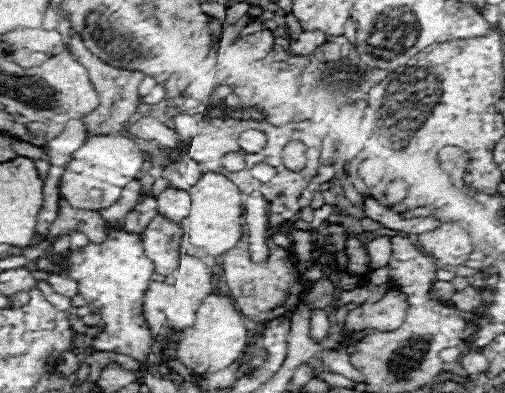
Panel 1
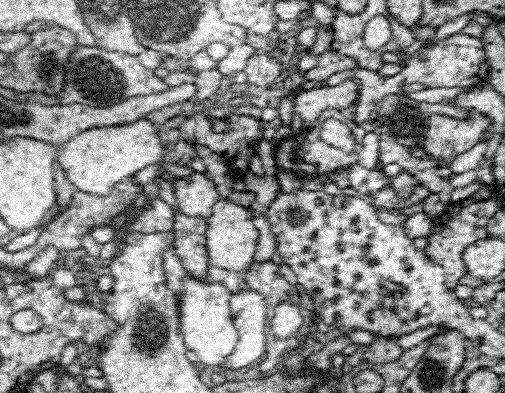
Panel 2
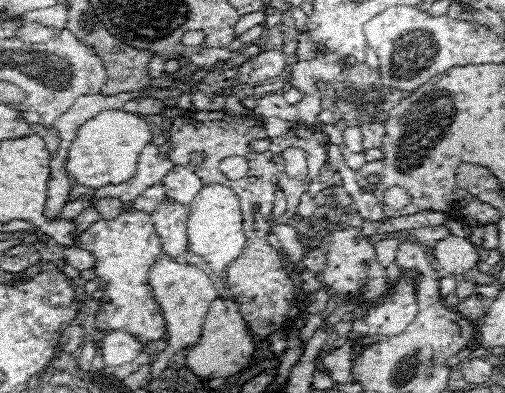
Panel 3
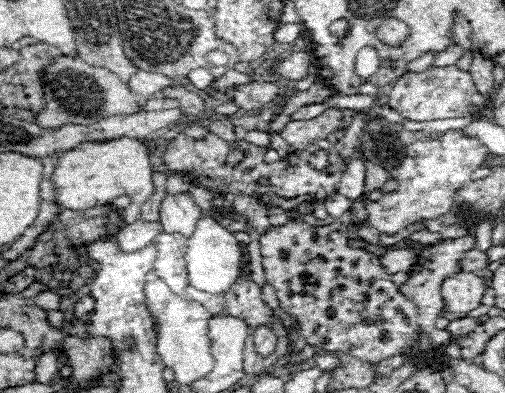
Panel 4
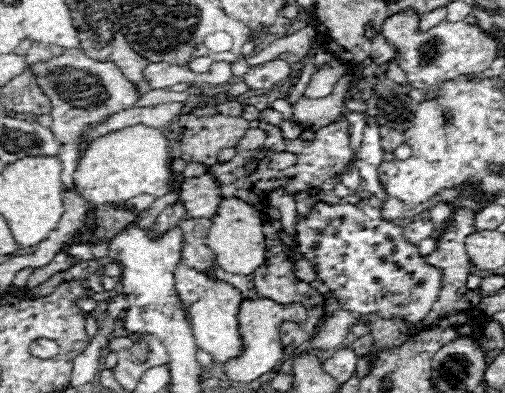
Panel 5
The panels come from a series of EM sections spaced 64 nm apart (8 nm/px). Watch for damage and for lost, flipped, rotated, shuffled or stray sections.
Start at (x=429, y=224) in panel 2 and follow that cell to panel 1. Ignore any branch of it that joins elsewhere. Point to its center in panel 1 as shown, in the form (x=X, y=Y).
(x=380, y=249)

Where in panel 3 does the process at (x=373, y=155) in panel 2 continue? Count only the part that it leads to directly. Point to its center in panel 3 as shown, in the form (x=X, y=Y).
(x=352, y=137)

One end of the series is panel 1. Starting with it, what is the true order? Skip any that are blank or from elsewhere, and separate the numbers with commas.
1, 3, 5, 4, 2

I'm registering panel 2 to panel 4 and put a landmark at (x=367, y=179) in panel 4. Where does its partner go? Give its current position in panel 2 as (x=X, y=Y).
(x=382, y=150)

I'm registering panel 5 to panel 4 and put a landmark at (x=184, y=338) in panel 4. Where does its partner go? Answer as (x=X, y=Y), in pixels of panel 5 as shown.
(x=220, y=324)

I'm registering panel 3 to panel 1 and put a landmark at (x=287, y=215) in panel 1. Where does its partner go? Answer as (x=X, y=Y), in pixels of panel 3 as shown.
(x=289, y=222)

